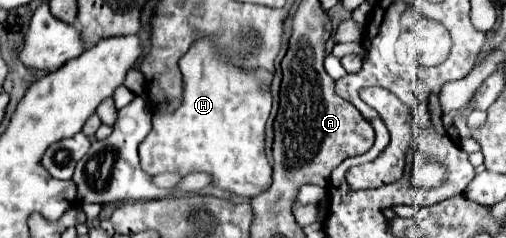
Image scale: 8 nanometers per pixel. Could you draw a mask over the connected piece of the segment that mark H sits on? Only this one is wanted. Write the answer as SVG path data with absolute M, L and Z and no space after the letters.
M199 39L195 45L183 55L179 61L185 91L183 91L183 103L175 113L167 115L153 115L153 129L145 137L145 141L139 145L139 159L141 169L147 175L157 173L179 173L187 175L193 171L209 173L213 179L217 179L217 187L237 195L253 199L269 189L271 183L271 165L265 155L265 121L271 111L271 95L269 95L269 83L271 75L267 71L255 71L247 73L237 69L235 65L229 65L215 49L215 43L209 39Z

